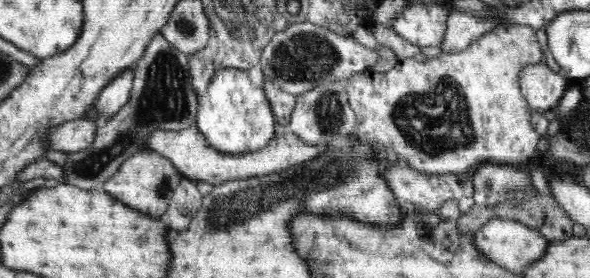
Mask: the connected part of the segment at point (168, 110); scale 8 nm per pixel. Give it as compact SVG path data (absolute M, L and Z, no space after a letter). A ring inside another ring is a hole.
M160 33L155 35L146 46L144 55L135 63L134 78L128 101L105 123L100 123L95 131L95 136L89 148L67 153L66 162L61 166L65 183L80 189L102 190L103 183L118 171L123 161L136 155L141 149L143 137L148 132L162 129L180 131L188 129L196 123L198 113L198 95L192 88L191 75L189 74L188 55L172 47Z

